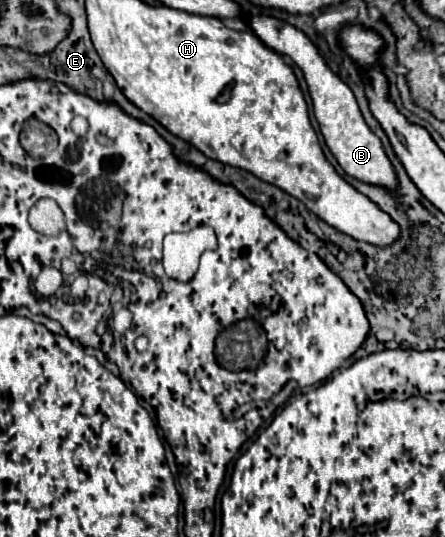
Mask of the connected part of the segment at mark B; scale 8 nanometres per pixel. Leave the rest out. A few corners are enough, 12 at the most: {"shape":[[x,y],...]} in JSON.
{"shape":[[248,26],[302,68],[314,116],[342,170],[396,194],[398,176],[352,90],[304,32]]}

